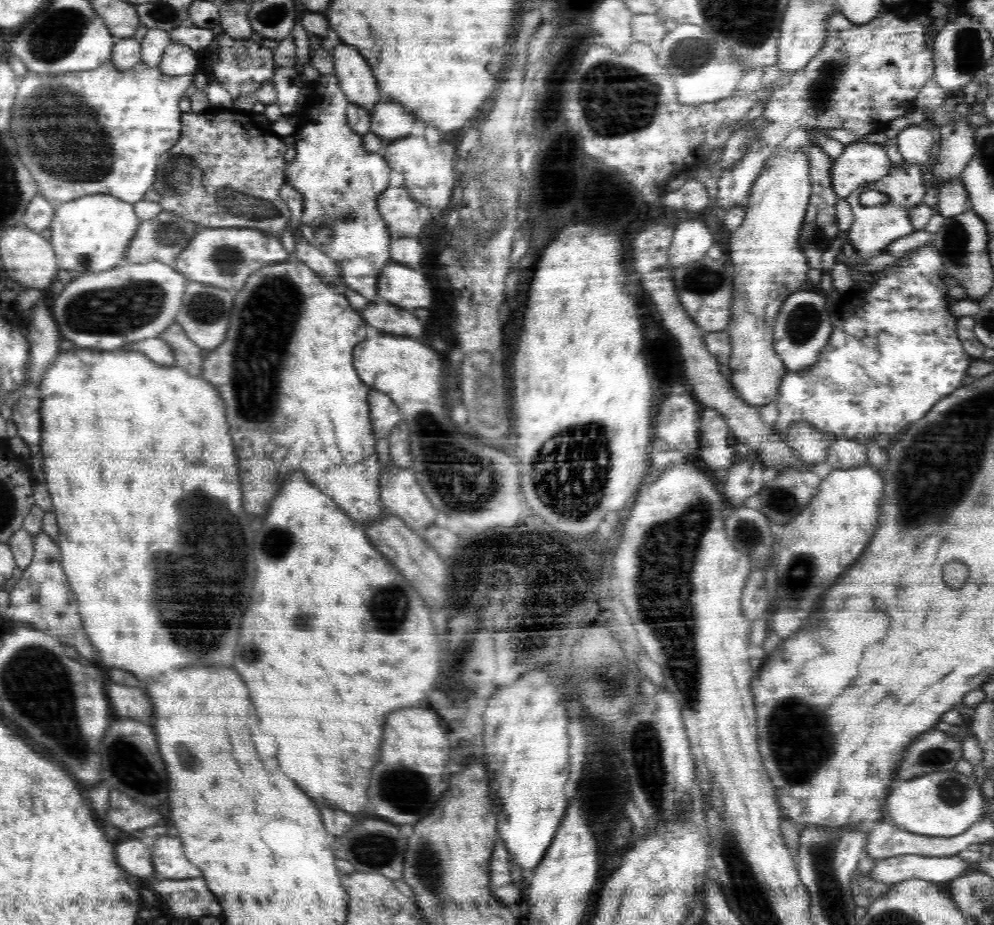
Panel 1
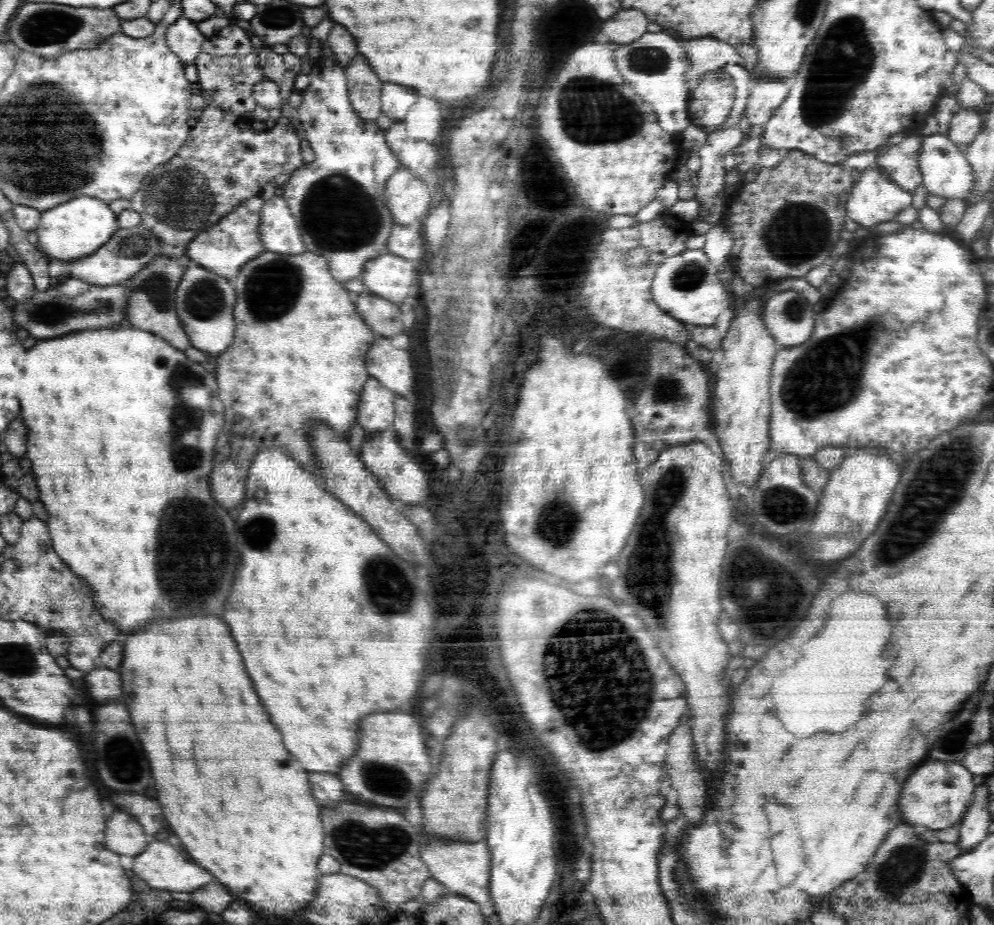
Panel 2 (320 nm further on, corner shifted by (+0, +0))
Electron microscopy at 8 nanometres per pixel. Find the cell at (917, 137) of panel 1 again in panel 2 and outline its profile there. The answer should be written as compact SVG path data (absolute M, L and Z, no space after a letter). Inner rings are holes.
M936 133L922 138L922 146L918 152L918 169L921 172L922 184L929 194L942 196L947 200L955 198L965 203L972 196L974 169L970 168L964 151L961 151L948 135Z

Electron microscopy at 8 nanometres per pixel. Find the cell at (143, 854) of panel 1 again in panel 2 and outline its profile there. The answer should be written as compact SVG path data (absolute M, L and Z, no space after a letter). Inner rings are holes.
M116 810L106 822L106 848L116 850L116 854L136 856L146 844L143 826L126 812Z

